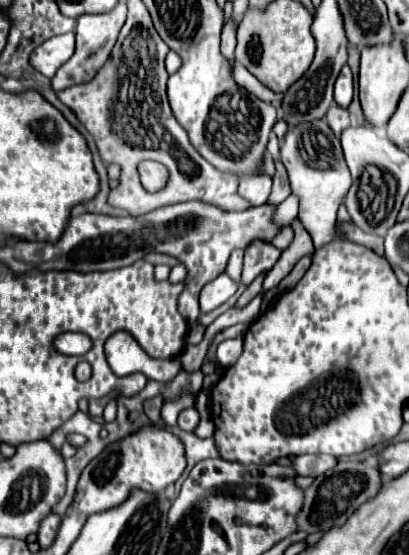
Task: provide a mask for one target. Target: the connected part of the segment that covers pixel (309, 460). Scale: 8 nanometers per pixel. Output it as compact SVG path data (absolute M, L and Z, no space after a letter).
M299 455L293 459L293 469L299 475L311 475L319 477L325 471L333 469L337 465L337 459L333 455Z

